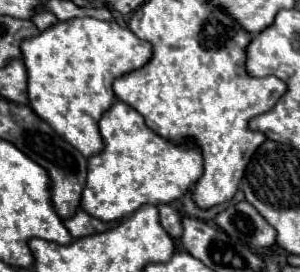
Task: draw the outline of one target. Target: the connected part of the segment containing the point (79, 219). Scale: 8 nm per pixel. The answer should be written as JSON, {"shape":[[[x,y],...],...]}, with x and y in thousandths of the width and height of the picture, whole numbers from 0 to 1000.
{"shape":[[[263,768],[237,805],[217,813],[217,835],[230,842],[230,857],[263,879],[263,871],[290,871],[290,864],[317,864],[317,857],[337,857],[337,849],[357,849],[370,835],[397,827],[397,813],[370,813],[370,820],[350,820],[350,813],[330,813],[317,798],[303,798],[297,783],[283,783],[277,768]]]}

